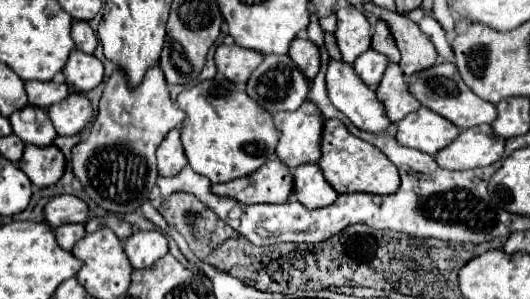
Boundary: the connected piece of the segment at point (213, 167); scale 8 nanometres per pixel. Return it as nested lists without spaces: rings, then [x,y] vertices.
[[[225,78],[199,82],[177,96],[177,106],[185,112],[181,144],[189,166],[213,184],[247,176],[275,156],[279,132],[273,116],[259,108],[243,90],[235,90],[233,82]]]

